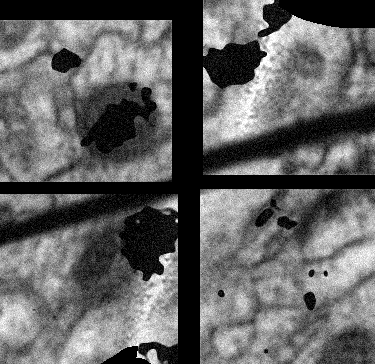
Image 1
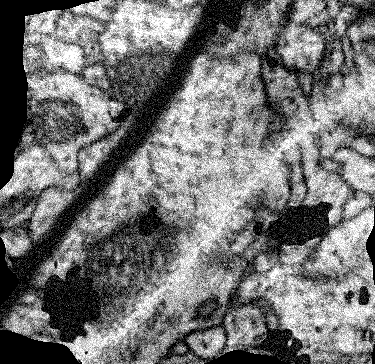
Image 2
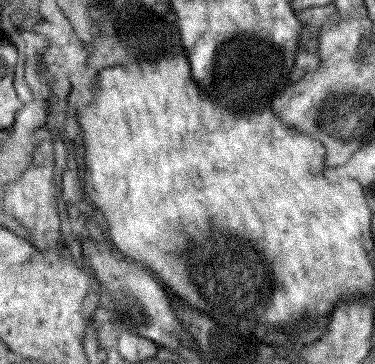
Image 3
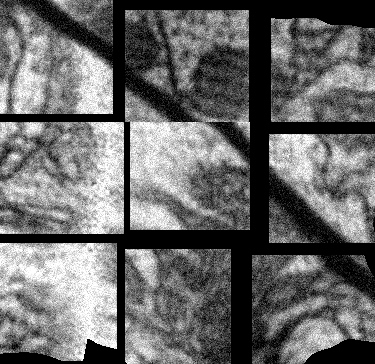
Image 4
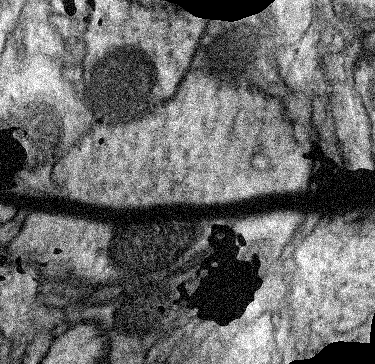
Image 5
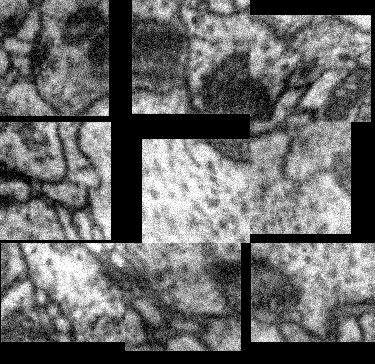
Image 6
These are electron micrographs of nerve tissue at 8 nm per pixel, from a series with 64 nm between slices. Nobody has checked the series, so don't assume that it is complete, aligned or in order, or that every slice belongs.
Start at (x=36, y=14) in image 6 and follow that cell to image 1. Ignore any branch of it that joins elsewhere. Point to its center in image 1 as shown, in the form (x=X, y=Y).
(x=356, y=72)

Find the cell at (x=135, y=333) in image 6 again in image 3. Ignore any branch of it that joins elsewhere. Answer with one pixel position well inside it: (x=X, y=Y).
(x=134, y=349)

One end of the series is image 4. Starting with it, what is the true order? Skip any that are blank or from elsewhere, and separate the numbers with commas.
4, 5, 3, 2, 1, 6

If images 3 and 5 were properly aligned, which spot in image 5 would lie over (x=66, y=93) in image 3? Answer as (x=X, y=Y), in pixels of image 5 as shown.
(x=318, y=130)

